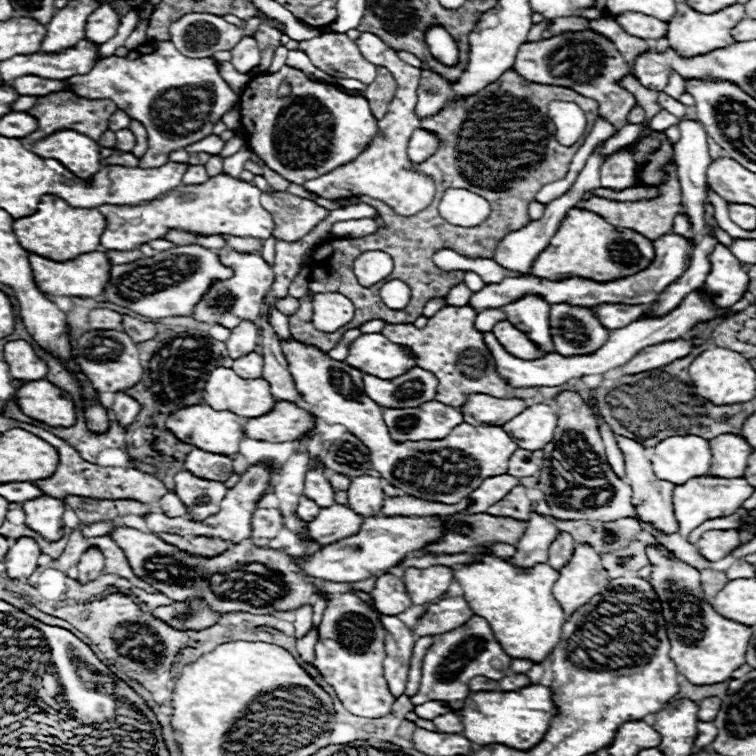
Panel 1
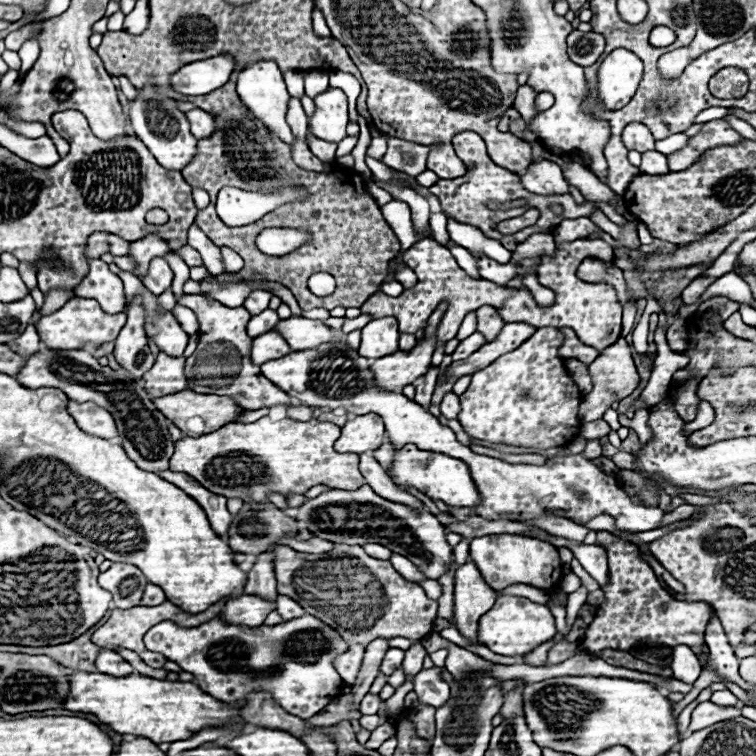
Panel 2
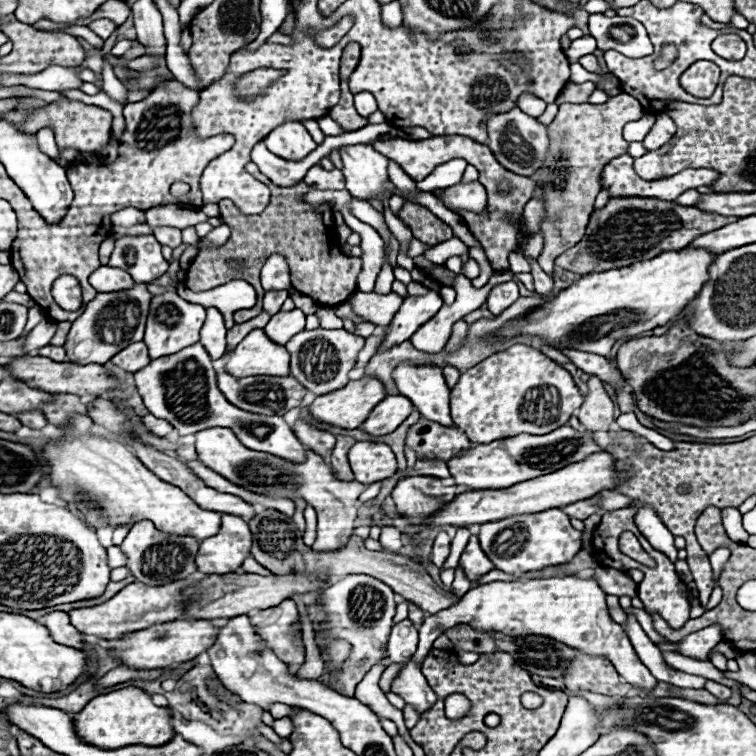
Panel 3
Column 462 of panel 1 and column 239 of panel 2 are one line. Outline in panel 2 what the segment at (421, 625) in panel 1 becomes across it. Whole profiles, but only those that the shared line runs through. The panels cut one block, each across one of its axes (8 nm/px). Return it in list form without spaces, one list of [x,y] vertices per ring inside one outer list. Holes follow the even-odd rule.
[[[242,594],[236,600],[230,600],[222,612],[222,618],[230,624],[246,624],[246,626],[258,626],[264,624],[266,616],[274,610],[274,602],[254,596],[254,594]]]

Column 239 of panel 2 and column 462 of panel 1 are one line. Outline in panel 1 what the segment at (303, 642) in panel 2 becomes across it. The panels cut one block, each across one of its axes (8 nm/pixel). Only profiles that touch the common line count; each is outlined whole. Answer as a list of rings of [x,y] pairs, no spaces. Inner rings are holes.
[[[472,616],[464,626],[434,636],[434,642],[422,662],[422,682],[418,692],[412,696],[412,704],[418,706],[428,700],[442,700],[448,702],[452,710],[460,710],[466,696],[470,694],[470,678],[486,676],[492,680],[502,680],[508,676],[510,664],[512,658],[496,642],[490,624],[480,616]]]

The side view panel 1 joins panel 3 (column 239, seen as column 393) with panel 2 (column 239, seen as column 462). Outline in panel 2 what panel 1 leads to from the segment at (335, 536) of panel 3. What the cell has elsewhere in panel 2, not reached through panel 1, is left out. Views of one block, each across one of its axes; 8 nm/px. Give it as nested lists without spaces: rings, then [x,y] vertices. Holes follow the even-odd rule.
[[[264,416],[262,420],[256,420],[254,424],[238,424],[230,422],[216,432],[204,434],[200,438],[184,436],[174,444],[174,454],[170,458],[170,470],[184,472],[192,478],[196,478],[204,488],[208,488],[214,494],[222,494],[226,498],[252,498],[256,502],[266,500],[266,492],[280,492],[284,496],[288,494],[304,494],[308,488],[324,484],[328,488],[348,488],[354,490],[364,484],[364,478],[358,470],[358,456],[356,454],[340,454],[334,450],[334,442],[340,436],[340,428],[332,422],[298,422],[292,418],[284,420],[270,420]]]

